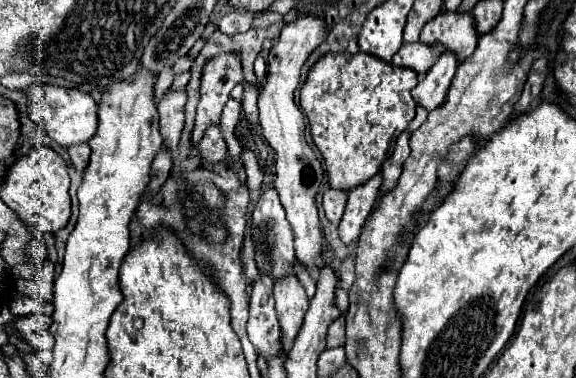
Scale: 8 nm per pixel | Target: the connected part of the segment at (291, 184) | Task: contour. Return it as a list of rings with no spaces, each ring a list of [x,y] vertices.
[[[303,16],[291,24],[285,24],[277,46],[273,46],[269,52],[267,82],[259,94],[259,124],[263,130],[263,138],[277,154],[277,162],[275,162],[277,178],[273,186],[281,196],[281,204],[287,212],[287,220],[295,236],[295,256],[311,274],[317,274],[319,270],[319,260],[323,256],[323,246],[325,246],[317,200],[315,200],[317,190],[323,182],[323,168],[315,152],[309,148],[305,140],[305,134],[303,134],[305,118],[301,108],[293,100],[293,92],[299,84],[299,74],[305,60],[319,44],[325,42],[325,38],[327,38],[327,24],[319,16]]]

